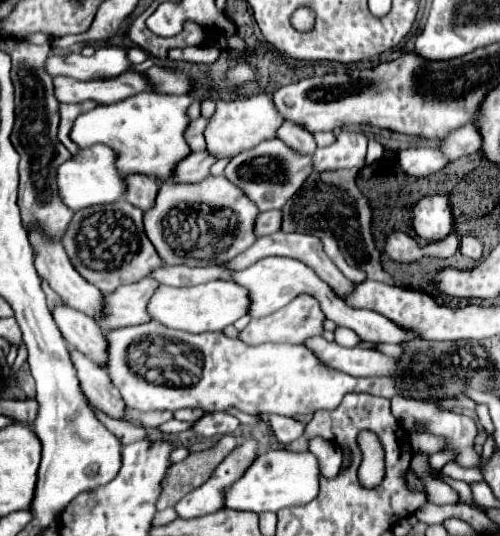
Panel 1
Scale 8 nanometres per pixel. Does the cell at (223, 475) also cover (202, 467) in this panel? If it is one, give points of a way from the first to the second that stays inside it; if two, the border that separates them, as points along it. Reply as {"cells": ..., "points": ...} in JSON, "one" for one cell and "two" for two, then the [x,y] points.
{"cells":"two","points":[[174,507],[187,493],[194,491],[205,481],[208,481],[217,465],[240,442]]}

